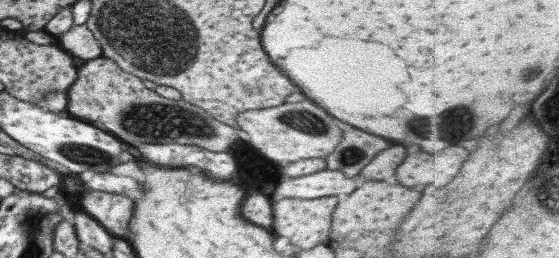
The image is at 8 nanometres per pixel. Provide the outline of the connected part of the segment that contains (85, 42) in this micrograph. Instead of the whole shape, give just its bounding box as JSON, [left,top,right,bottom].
[59,24,102,61]

